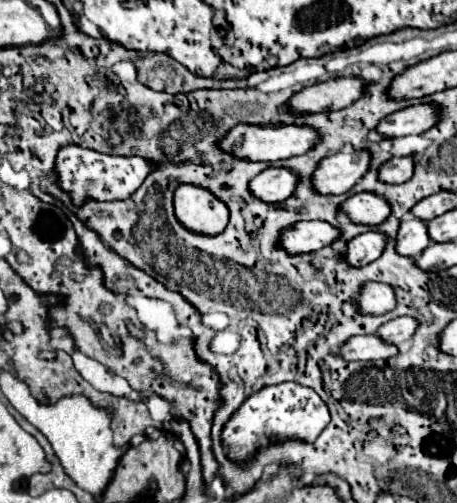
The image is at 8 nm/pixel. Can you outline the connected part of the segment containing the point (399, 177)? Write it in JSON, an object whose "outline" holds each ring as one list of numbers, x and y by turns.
{"outline":[[399,156,399,158,391,158,389,162,385,162,379,168,379,178,383,182,401,184,413,176,413,170,415,170,415,158,413,156]]}

